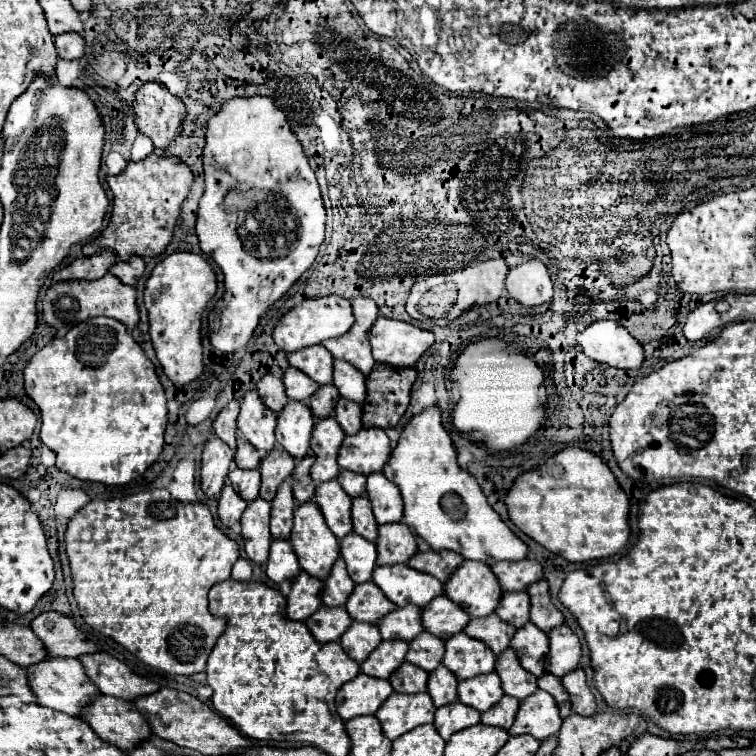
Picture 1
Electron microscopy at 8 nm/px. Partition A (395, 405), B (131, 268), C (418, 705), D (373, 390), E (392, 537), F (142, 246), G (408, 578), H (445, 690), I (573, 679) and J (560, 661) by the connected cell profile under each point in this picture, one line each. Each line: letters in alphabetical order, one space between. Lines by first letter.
A D
B
C
E
F
G
H
I
J

